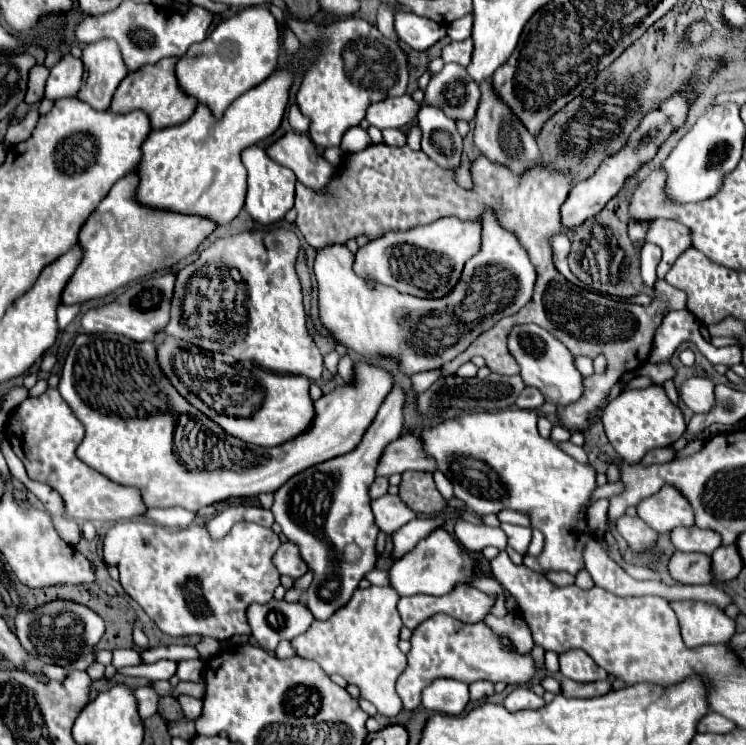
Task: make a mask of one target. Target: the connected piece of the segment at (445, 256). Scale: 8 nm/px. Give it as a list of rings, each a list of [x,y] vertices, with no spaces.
[[[440,218],[428,226],[418,226],[408,232],[384,234],[376,242],[368,242],[356,254],[354,272],[384,286],[396,288],[402,294],[420,298],[444,298],[460,280],[466,260],[470,260],[480,250],[480,236],[480,220]]]

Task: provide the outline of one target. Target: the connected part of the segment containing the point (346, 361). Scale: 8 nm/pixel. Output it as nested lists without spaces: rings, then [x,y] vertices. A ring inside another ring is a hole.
[[[344,354],[338,362],[338,374],[342,376],[344,382],[348,382],[352,378],[352,372],[354,372],[354,360],[350,354]]]

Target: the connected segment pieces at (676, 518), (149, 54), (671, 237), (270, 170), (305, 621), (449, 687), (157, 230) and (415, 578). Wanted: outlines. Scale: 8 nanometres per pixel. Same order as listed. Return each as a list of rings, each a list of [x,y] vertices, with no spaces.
[[[664,486],[658,494],[644,498],[636,506],[636,514],[656,532],[670,532],[678,526],[694,524],[690,504],[678,490],[670,486]]]
[[[122,2],[116,10],[112,10],[108,14],[86,16],[84,20],[80,20],[80,24],[74,30],[74,36],[82,44],[96,42],[104,36],[114,38],[120,46],[126,66],[134,72],[146,64],[156,64],[162,58],[184,56],[188,46],[198,44],[206,38],[210,24],[212,24],[212,14],[200,6],[192,6],[192,8],[188,8],[186,14],[180,14],[174,8],[158,8],[154,4]]]
[[[654,220],[648,228],[648,240],[658,244],[664,254],[662,260],[658,264],[658,278],[664,278],[666,272],[672,268],[672,264],[676,262],[678,254],[684,252],[686,248],[690,248],[690,234],[686,232],[684,226],[680,226],[678,222],[672,220]]]
[[[250,146],[242,152],[242,162],[248,170],[248,194],[246,194],[246,204],[244,210],[260,224],[276,224],[280,222],[286,212],[294,206],[294,186],[296,186],[296,176],[292,174],[290,168],[280,166],[278,162],[272,162],[268,154],[260,146]]]
[[[272,600],[268,604],[252,604],[246,610],[252,638],[268,652],[274,652],[280,640],[292,640],[304,634],[312,624],[312,612],[300,604]]]
[[[448,678],[434,680],[422,694],[424,708],[440,714],[462,714],[468,702],[468,684]]]
[[[132,168],[132,172],[112,186],[108,196],[82,226],[78,244],[84,246],[84,258],[66,284],[62,294],[64,304],[102,298],[132,280],[168,270],[182,258],[190,256],[202,244],[202,240],[218,228],[210,218],[166,212],[136,202],[136,186],[140,182],[136,170],[138,168]]]
[[[436,528],[426,538],[422,538],[408,554],[398,558],[394,566],[388,570],[388,574],[392,588],[400,596],[412,594],[444,596],[460,584],[470,584],[470,578],[476,574],[476,558],[466,548],[462,548],[450,532],[446,532],[444,528]]]

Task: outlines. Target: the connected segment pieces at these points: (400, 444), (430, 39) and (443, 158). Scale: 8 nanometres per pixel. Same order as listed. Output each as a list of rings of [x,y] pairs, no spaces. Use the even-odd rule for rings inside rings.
[[[400,434],[384,448],[376,468],[376,476],[392,476],[394,472],[402,474],[406,470],[436,470],[434,458],[426,456],[426,452],[422,450],[422,442],[412,434]]]
[[[398,10],[394,14],[394,30],[398,38],[414,50],[428,50],[442,36],[446,36],[444,26],[432,22],[430,18],[422,18],[404,10]]]
[[[426,106],[418,114],[418,128],[422,132],[422,152],[446,170],[458,168],[462,156],[462,136],[456,130],[456,122],[442,110]]]

